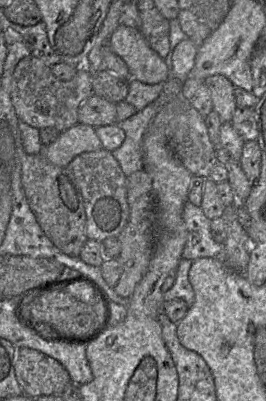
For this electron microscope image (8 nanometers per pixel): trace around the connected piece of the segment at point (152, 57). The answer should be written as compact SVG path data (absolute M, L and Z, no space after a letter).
M120 24L108 45L127 65L131 79L146 84L165 82L170 76L165 59L154 51L139 28Z

